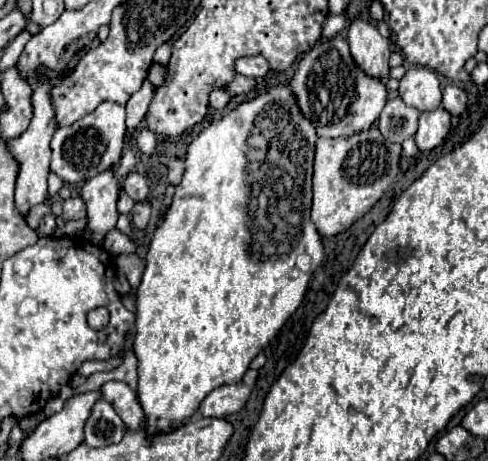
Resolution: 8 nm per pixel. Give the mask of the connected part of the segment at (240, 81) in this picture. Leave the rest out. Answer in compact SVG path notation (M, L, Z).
M236 76L230 84L226 84L226 86L222 86L222 90L226 90L226 92L230 92L230 94L246 94L248 90L252 90L256 84L258 84L260 80L252 80L252 78L244 78L244 76Z

